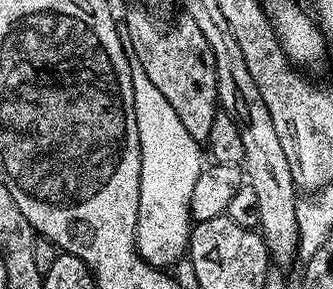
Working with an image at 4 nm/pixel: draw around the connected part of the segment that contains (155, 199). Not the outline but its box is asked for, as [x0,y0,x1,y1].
[128,55,205,270]

